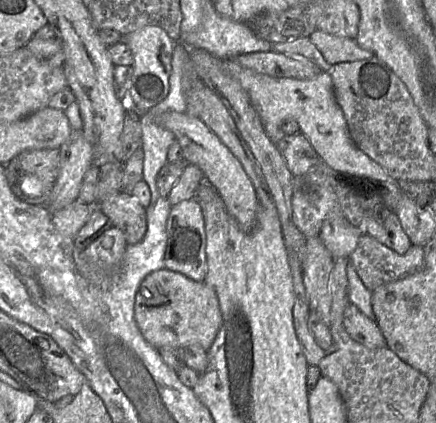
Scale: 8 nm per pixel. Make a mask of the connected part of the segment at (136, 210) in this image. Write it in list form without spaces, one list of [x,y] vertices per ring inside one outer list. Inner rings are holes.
[[[117,192],[103,200],[98,206],[111,221],[111,225],[119,228],[127,245],[139,243],[147,231],[145,208],[133,194]]]

